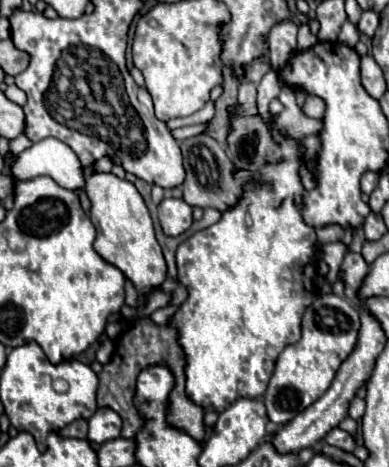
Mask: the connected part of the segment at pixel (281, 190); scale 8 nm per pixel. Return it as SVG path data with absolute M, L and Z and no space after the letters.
M236 116L232 120L232 132L228 136L228 156L232 158L234 166L236 168L256 168L256 178L246 186L244 190L244 198L240 200L240 204L228 212L222 214L222 218L202 230L202 232L196 232L192 234L186 242L182 242L176 250L176 262L178 262L178 282L184 284L190 292L188 300L180 306L178 314L174 316L172 320L172 326L178 326L180 328L180 344L186 352L186 360L188 360L188 366L186 366L186 394L198 404L198 406L204 406L204 410L218 410L222 412L224 408L228 408L236 398L240 396L246 396L246 398L258 398L264 394L266 386L268 386L268 380L274 372L274 366L276 366L276 360L280 356L280 352L290 344L290 342L298 342L300 340L300 318L304 314L304 310L314 302L316 298L316 286L314 286L314 274L316 274L316 268L314 268L314 258L316 258L316 232L304 224L304 220L300 218L300 208L294 204L292 196L300 196L302 194L302 182L300 182L300 176L298 176L298 166L300 166L300 158L302 158L302 146L300 142L296 140L286 140L278 134L278 130L274 128L274 138L272 140L272 134L268 132L268 128L264 126L264 122L260 120L260 116L256 118L240 118Z

